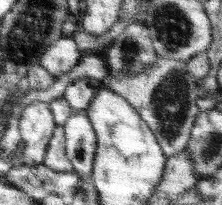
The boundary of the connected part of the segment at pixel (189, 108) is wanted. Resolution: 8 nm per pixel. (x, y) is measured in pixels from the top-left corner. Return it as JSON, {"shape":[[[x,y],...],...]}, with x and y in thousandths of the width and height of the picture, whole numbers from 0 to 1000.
{"shape":[[[703,268],[703,298],[658,322],[608,376],[527,385],[482,361],[459,420],[505,439],[599,517],[626,566],[689,634],[734,756],[752,776],[833,732],[856,702],[856,644],[905,556],[883,493],[896,478],[892,400],[878,371],[838,346],[829,293],[770,293]]]}

